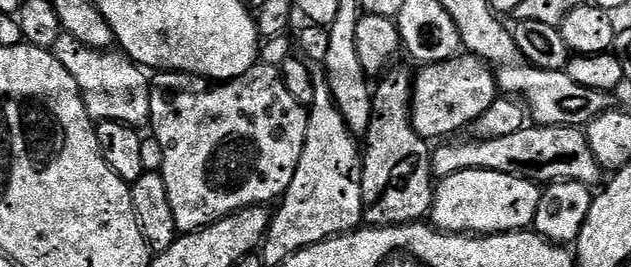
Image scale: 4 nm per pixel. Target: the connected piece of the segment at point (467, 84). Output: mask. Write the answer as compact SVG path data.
M458 55L440 61L434 65L427 65L416 70L413 79L413 126L420 137L434 139L449 139L452 133L457 133L460 129L472 126L491 107L493 101L498 100L499 90L497 81L493 77L493 71L486 62L481 61L472 55Z

